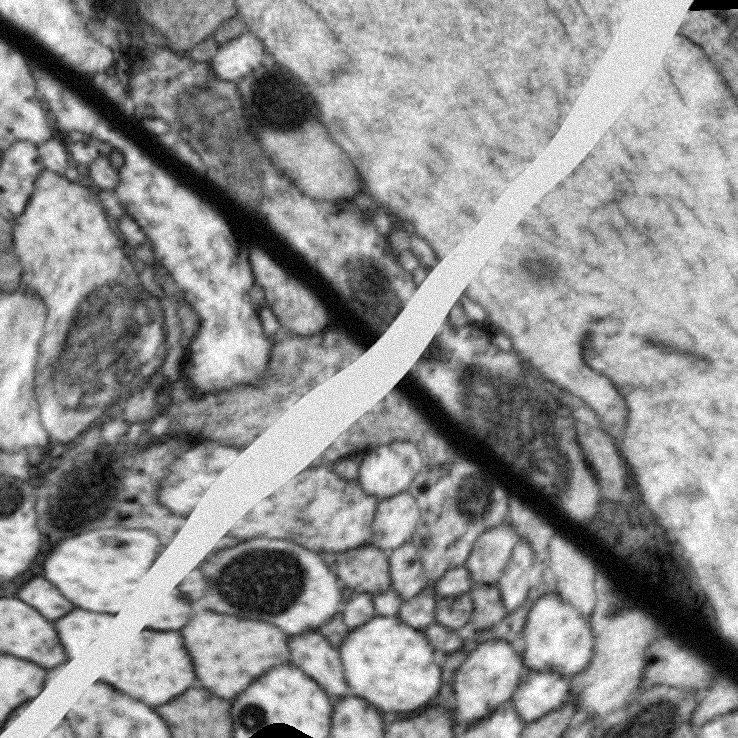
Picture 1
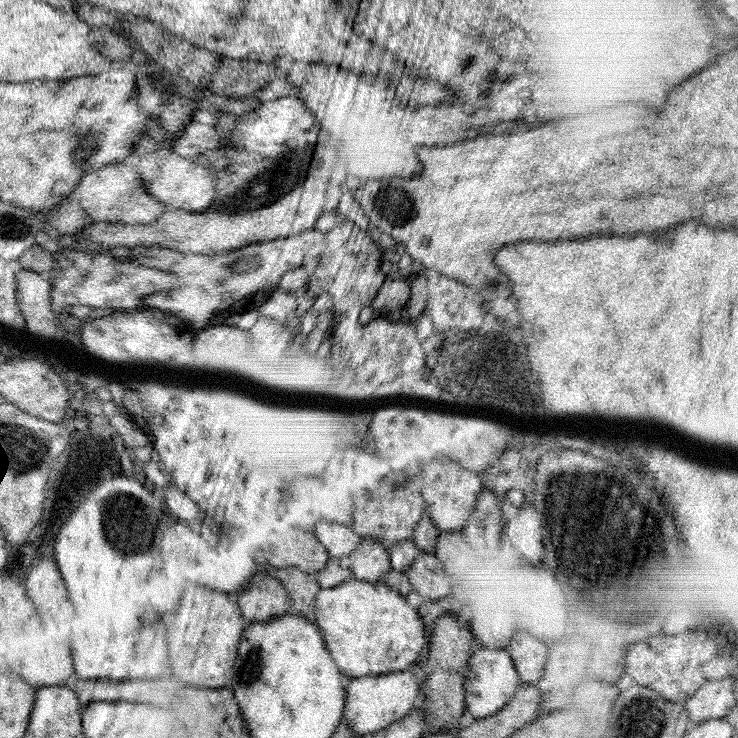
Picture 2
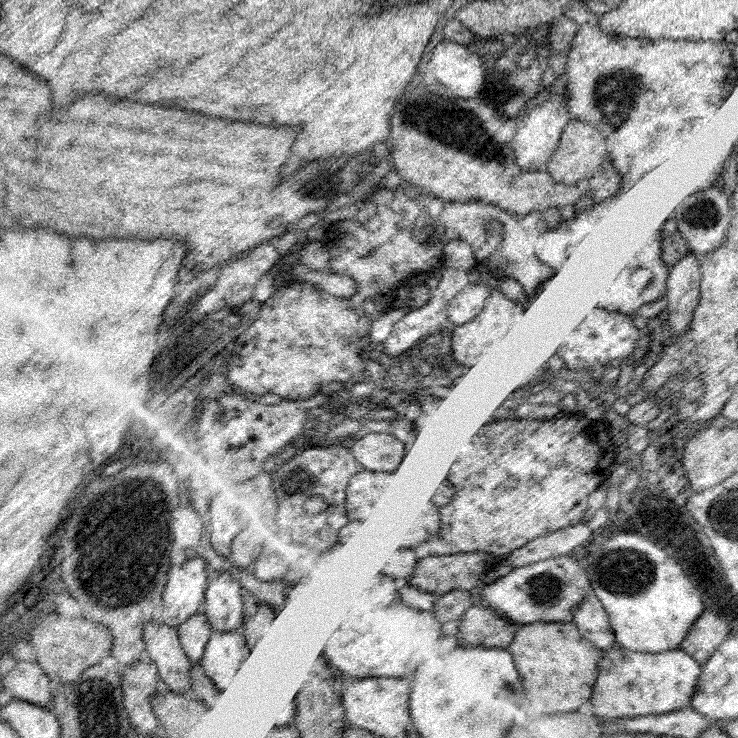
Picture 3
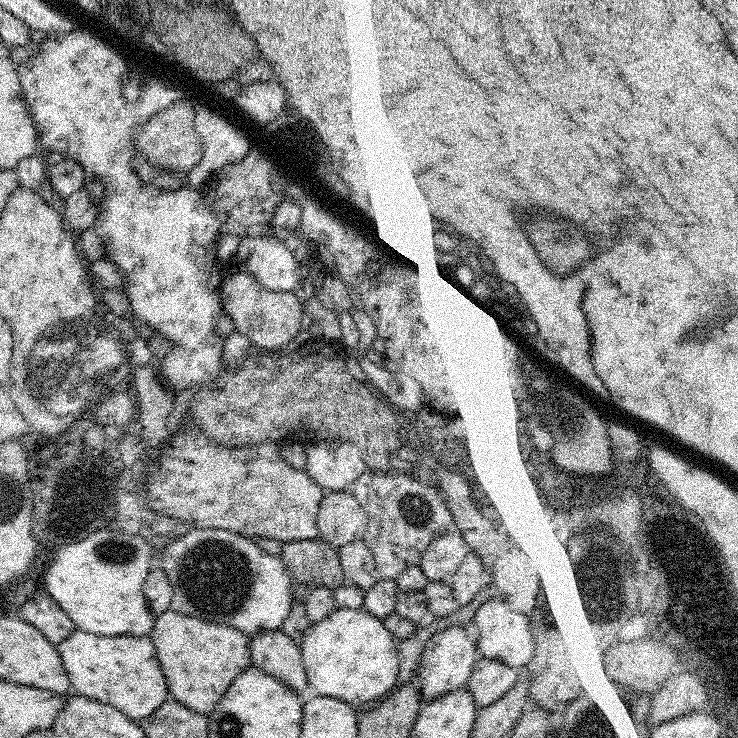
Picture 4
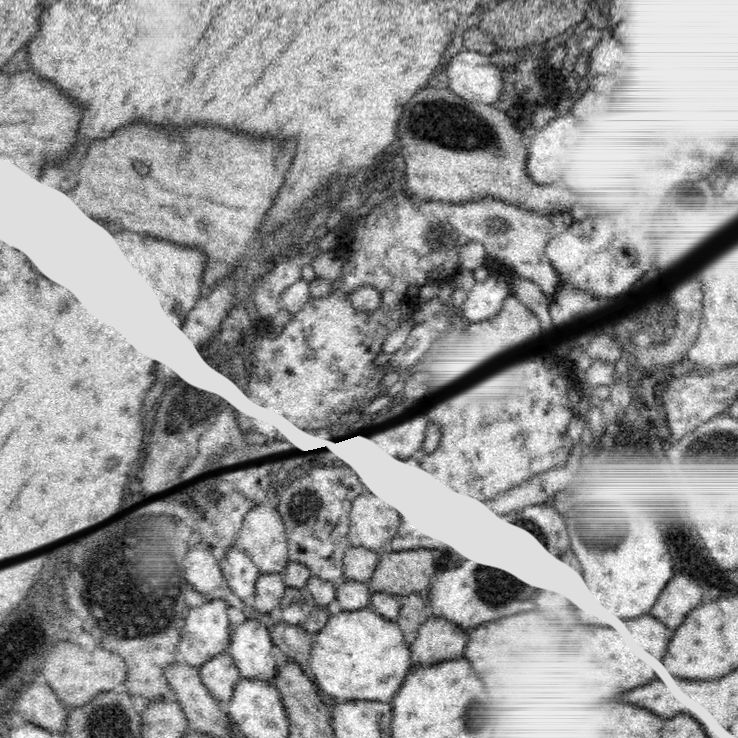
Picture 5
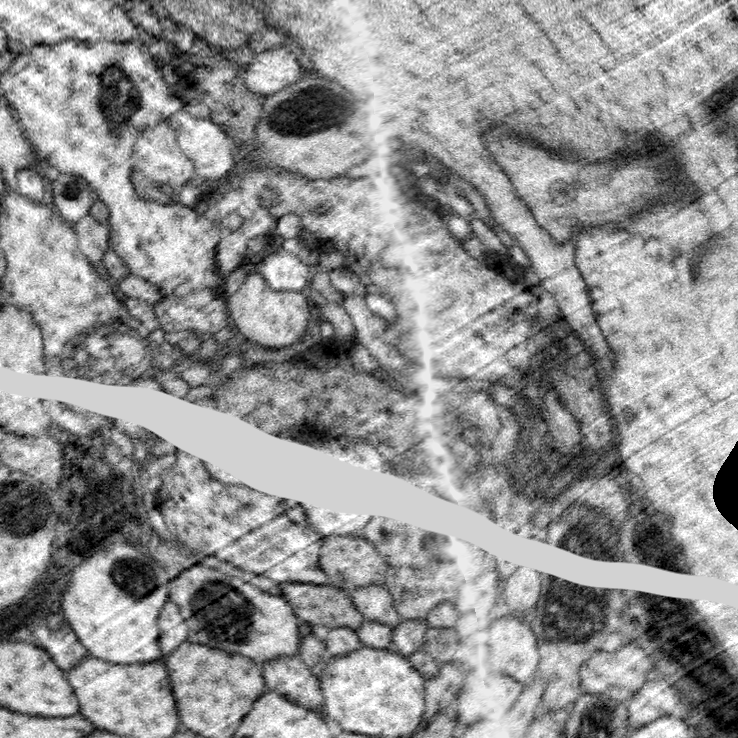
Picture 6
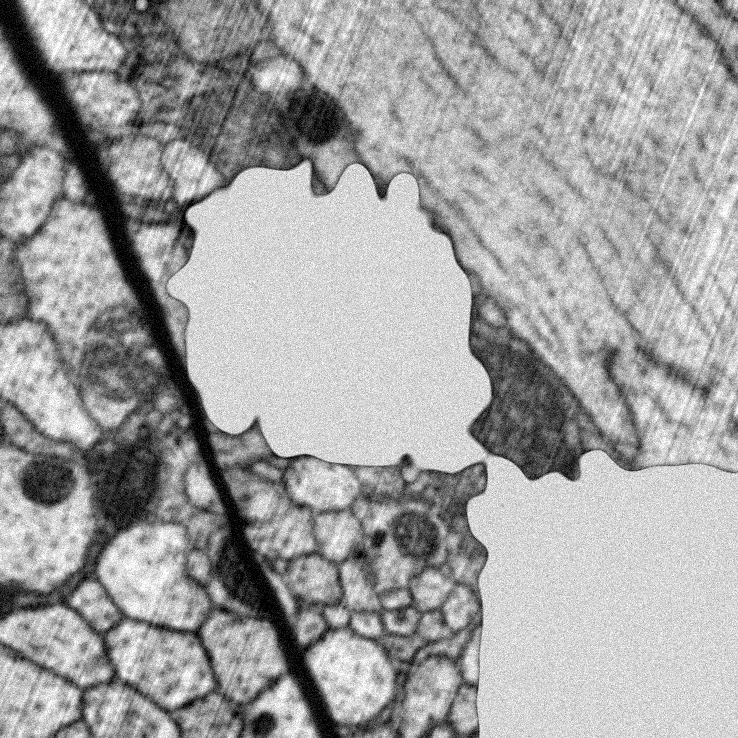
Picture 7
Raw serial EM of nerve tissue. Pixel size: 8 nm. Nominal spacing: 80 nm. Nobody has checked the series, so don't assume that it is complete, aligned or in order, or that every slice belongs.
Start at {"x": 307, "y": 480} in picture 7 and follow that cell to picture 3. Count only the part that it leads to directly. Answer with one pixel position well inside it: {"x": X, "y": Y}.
{"x": 378, "y": 453}

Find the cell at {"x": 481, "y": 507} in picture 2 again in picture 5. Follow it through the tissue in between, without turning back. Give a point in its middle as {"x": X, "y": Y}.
{"x": 241, "y": 574}

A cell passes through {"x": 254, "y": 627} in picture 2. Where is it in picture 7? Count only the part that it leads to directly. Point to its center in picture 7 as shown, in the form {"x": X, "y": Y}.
{"x": 291, "y": 730}

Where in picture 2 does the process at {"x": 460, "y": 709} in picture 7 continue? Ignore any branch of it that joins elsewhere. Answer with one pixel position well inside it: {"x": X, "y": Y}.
{"x": 529, "y": 653}

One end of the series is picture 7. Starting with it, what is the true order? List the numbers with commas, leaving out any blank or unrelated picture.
7, 1, 4, 6, 5, 3, 2

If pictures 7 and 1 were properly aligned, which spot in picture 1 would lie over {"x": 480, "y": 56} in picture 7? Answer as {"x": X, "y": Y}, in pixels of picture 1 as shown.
{"x": 475, "y": 52}

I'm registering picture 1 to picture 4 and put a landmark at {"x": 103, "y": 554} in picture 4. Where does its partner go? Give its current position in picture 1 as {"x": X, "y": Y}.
{"x": 103, "y": 545}

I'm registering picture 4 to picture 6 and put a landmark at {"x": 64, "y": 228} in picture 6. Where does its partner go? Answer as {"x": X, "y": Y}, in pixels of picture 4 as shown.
{"x": 53, "y": 209}

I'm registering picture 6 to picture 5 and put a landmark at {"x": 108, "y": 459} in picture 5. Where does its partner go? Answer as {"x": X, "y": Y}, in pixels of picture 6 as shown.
{"x": 627, "y": 407}

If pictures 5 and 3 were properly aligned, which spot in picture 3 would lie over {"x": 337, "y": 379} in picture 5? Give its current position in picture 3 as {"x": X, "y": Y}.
{"x": 308, "y": 355}

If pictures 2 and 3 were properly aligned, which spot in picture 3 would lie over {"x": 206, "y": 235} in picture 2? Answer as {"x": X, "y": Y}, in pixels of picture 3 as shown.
{"x": 526, "y": 195}

